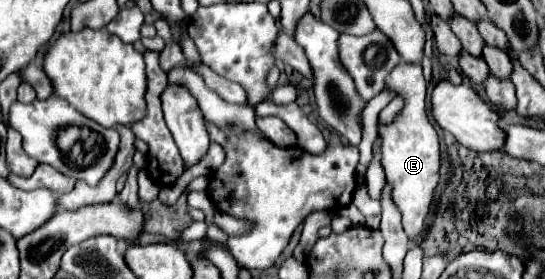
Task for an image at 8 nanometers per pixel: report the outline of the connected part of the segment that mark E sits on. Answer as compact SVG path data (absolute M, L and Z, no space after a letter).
M401 63L401 67L395 67L395 71L387 77L387 89L403 95L405 107L391 125L379 127L383 145L381 165L387 185L391 187L391 199L401 211L403 229L409 241L417 241L417 237L425 229L425 221L433 203L433 191L439 183L439 137L425 111L425 79L421 73L421 65Z

